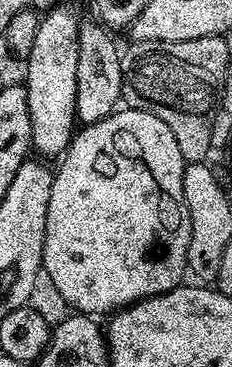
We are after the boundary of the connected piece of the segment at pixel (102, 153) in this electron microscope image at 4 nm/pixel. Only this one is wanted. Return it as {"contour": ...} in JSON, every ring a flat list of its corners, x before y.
{"contour":[[130,107,120,108,101,118,97,122,84,124,71,139,66,153,62,154,51,179,49,191,49,211,45,215,45,243,43,244,43,267,45,277,51,280,53,288,59,292,59,297,77,313,100,315,114,314,127,308,137,301,143,301,153,295,161,295,170,289,176,289,187,273,187,252,189,251,189,211,183,198,183,167,184,159,181,147,177,147,177,139,173,139,173,131,157,119,157,115,149,115,140,109]]}

